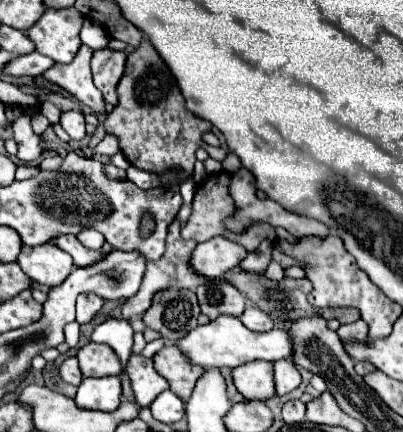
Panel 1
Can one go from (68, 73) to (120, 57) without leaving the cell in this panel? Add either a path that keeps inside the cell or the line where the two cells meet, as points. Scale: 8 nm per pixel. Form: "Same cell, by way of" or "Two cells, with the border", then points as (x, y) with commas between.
Two cells, with the border (93, 51), (93, 56), (91, 59), (91, 71), (93, 81), (96, 85), (96, 88), (102, 91), (106, 104)

